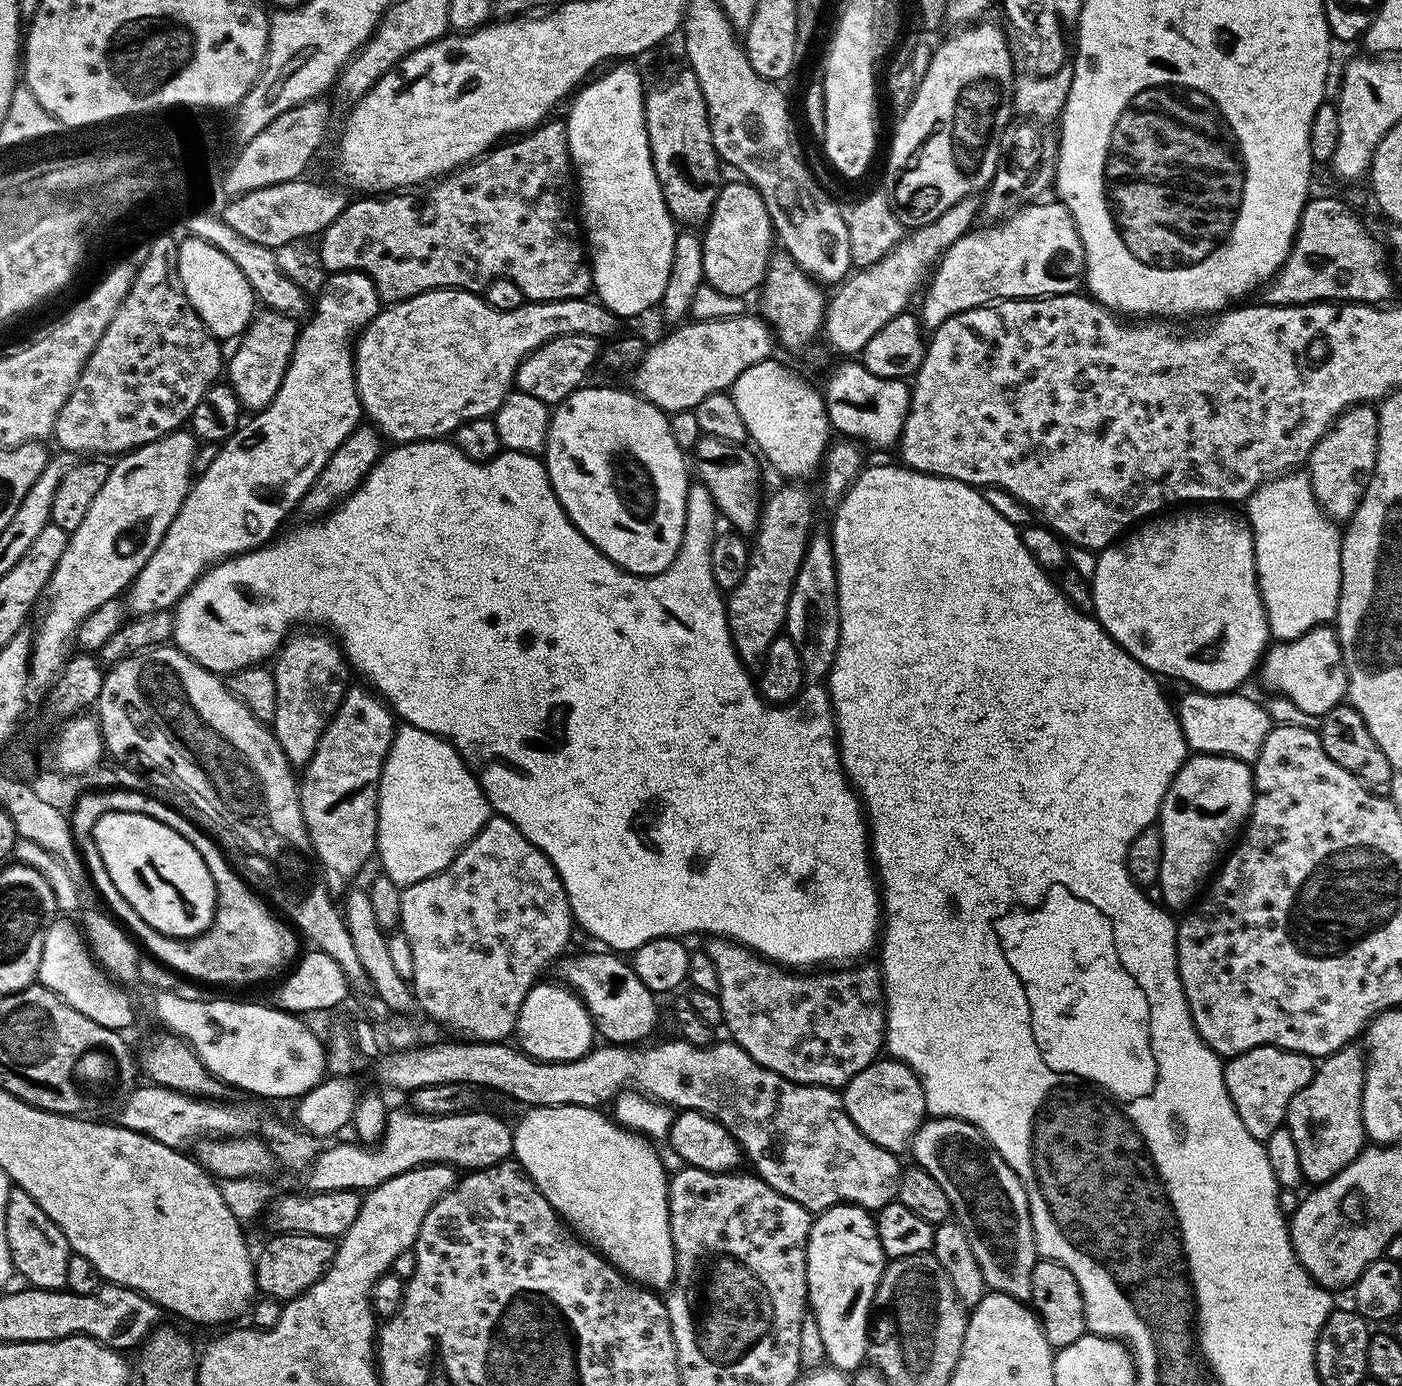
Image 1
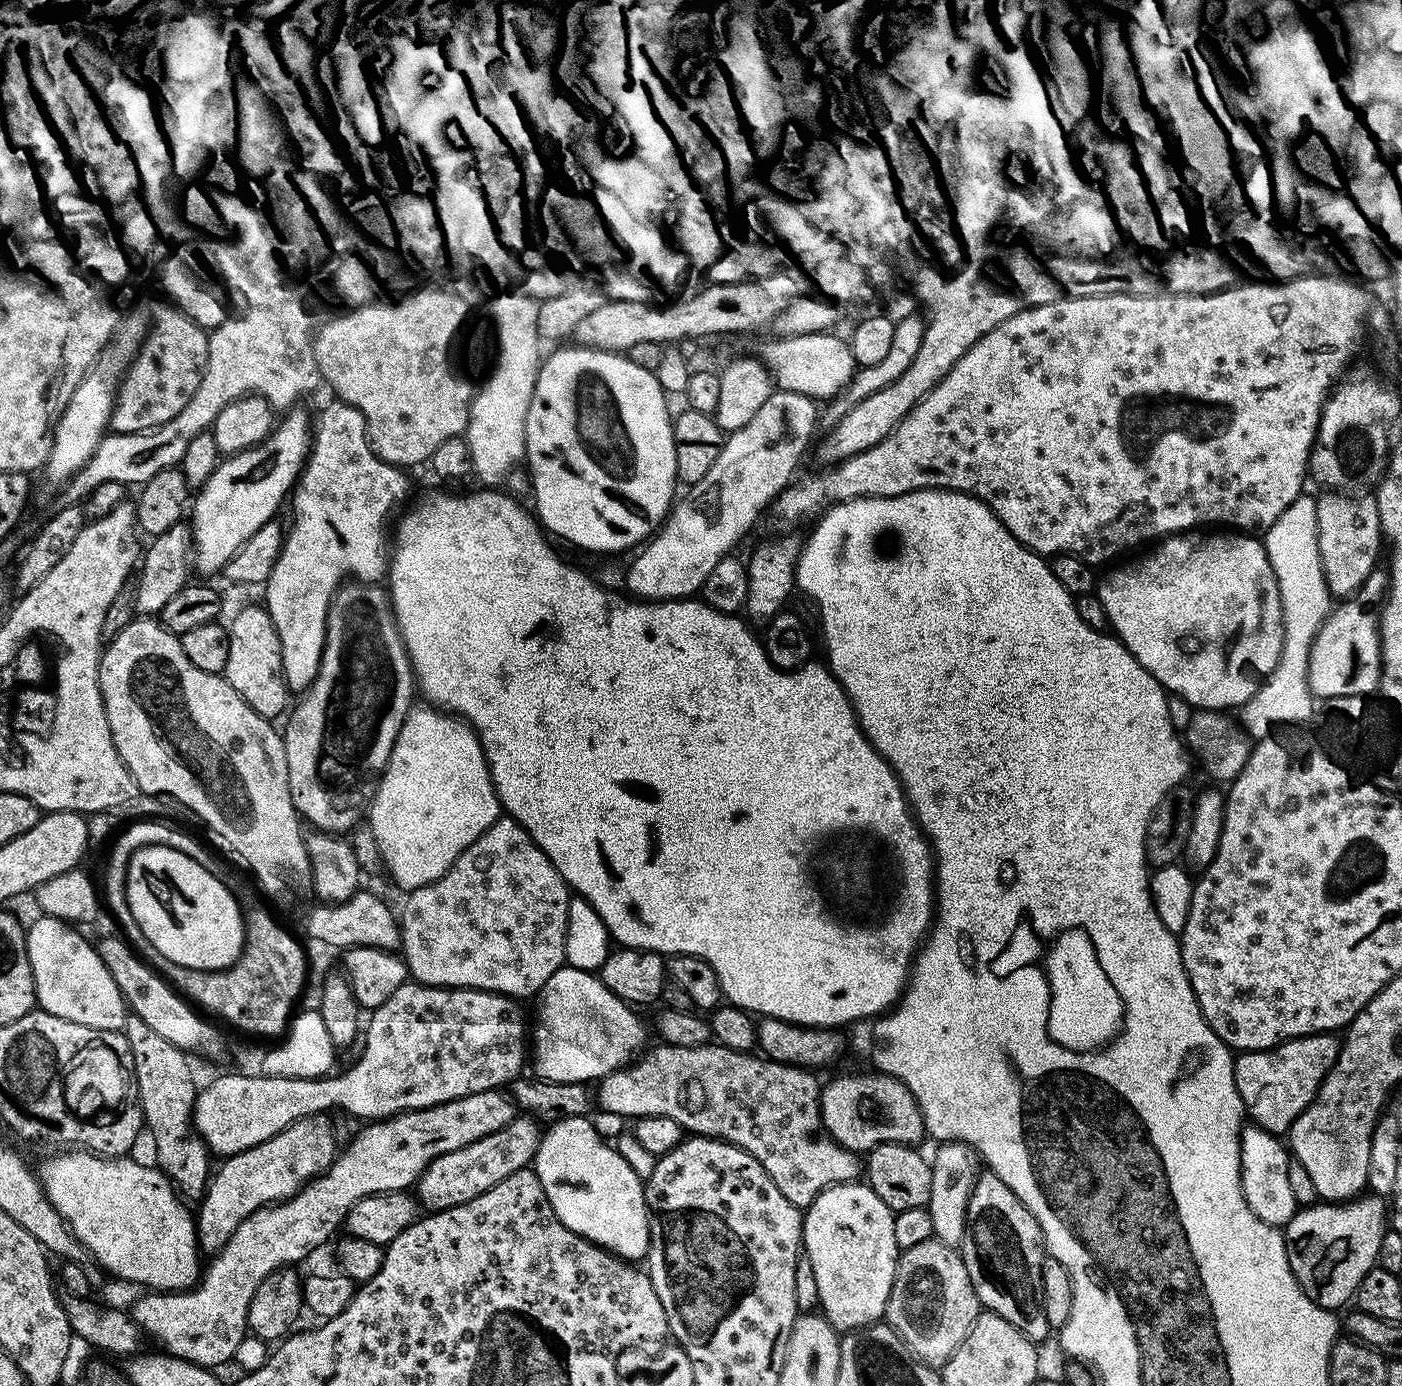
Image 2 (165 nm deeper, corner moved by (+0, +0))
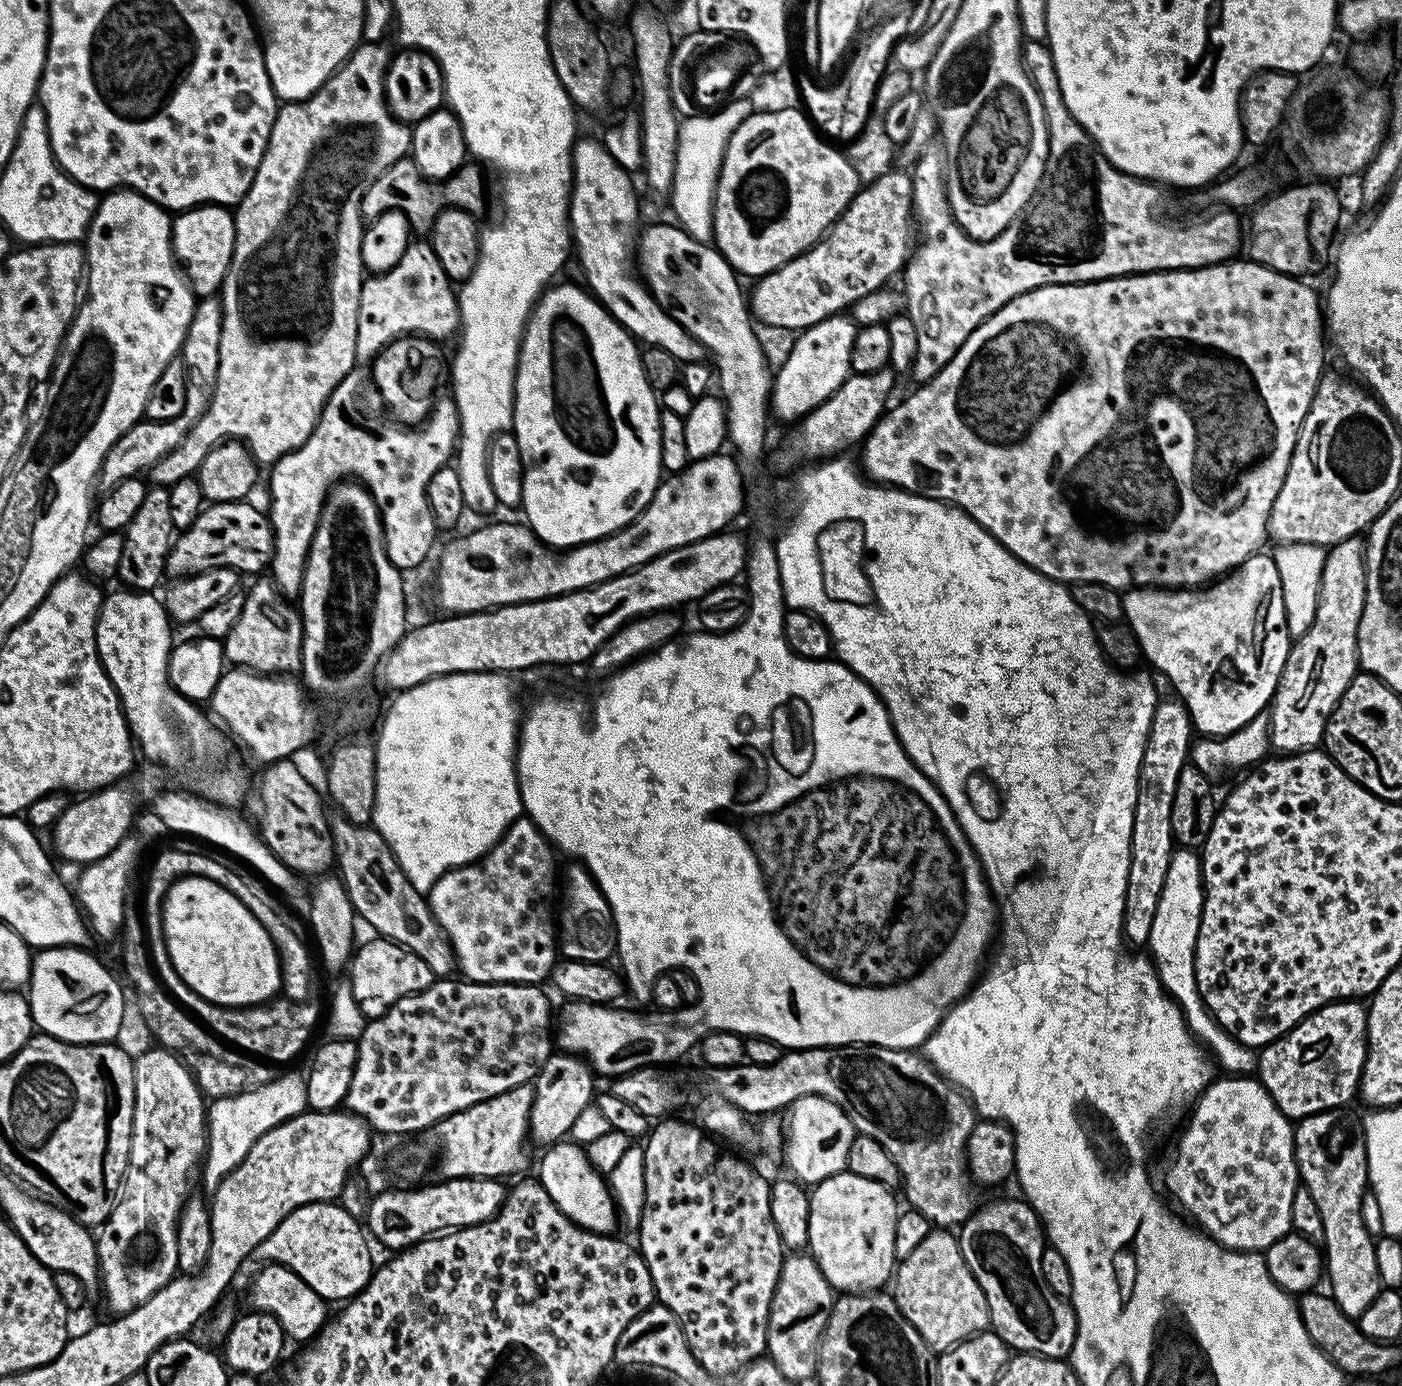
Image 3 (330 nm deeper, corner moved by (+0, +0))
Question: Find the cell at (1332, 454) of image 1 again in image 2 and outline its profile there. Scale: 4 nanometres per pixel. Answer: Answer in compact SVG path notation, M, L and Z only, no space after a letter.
M1325 491L1324 496L1317 495L1316 501L1316 533L1318 534L1318 550L1320 561L1324 567L1324 581L1328 584L1329 593L1336 598L1348 598L1357 593L1366 582L1367 576L1378 568L1376 559L1380 556L1382 533L1380 531L1380 518L1375 511L1356 508L1351 495Z

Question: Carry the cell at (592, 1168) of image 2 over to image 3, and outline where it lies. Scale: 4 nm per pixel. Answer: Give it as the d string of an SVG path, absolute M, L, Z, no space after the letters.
M557 1142L547 1149L544 1161L540 1164L538 1179L550 1194L550 1198L558 1207L569 1216L581 1228L588 1228L591 1232L602 1232L605 1234L615 1233L616 1220L618 1224L618 1208L614 1203L614 1197L606 1183L605 1177L597 1172L594 1165L588 1160L588 1153L579 1143Z

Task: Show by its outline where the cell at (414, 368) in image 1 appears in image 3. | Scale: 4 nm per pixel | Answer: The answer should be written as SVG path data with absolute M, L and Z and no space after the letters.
M401 338L379 349L380 357L372 364L372 380L401 425L416 426L429 419L432 391L440 380L440 348L427 338Z

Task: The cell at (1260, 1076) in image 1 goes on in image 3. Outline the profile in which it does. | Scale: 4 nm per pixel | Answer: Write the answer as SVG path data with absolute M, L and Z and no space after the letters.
M1356 998L1336 1000L1332 1004L1322 1006L1317 1012L1310 1013L1305 1020L1297 1022L1285 1036L1280 1036L1259 1049L1255 1071L1258 1073L1260 1085L1270 1094L1278 1110L1282 1110L1282 1114L1289 1120L1299 1122L1319 1112L1343 1109L1343 1104L1351 1096L1357 1095L1367 1053L1367 1007Z

